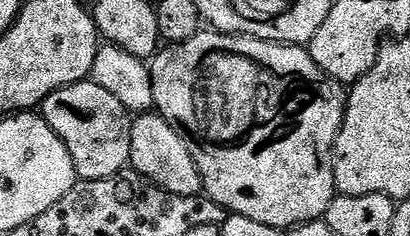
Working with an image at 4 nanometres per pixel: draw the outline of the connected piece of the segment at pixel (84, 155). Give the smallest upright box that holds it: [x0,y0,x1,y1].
[41,81,132,180]

